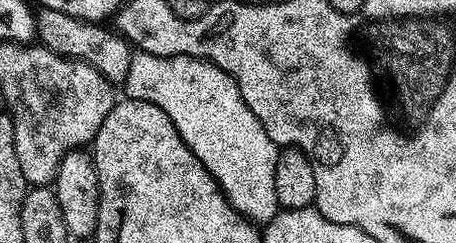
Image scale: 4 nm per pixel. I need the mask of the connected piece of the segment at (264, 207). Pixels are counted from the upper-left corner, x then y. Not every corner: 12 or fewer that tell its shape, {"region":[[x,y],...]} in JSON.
{"region":[[130,54],[130,99],[159,105],[231,206],[277,216],[278,146],[226,71]]}

